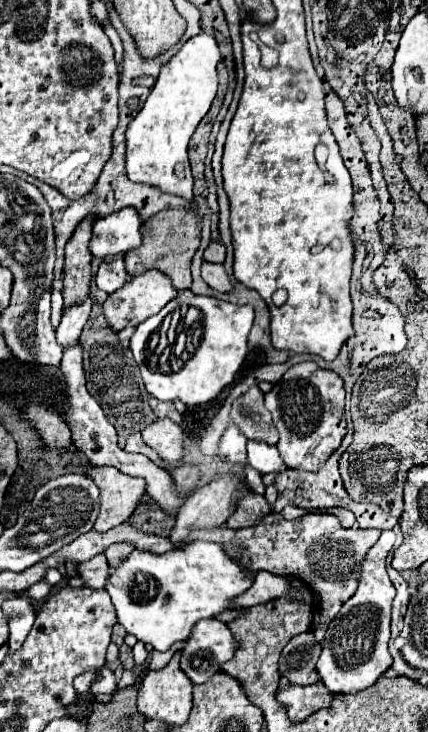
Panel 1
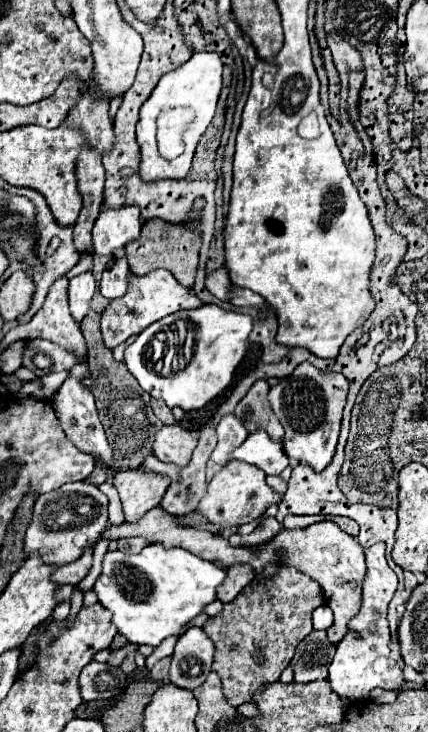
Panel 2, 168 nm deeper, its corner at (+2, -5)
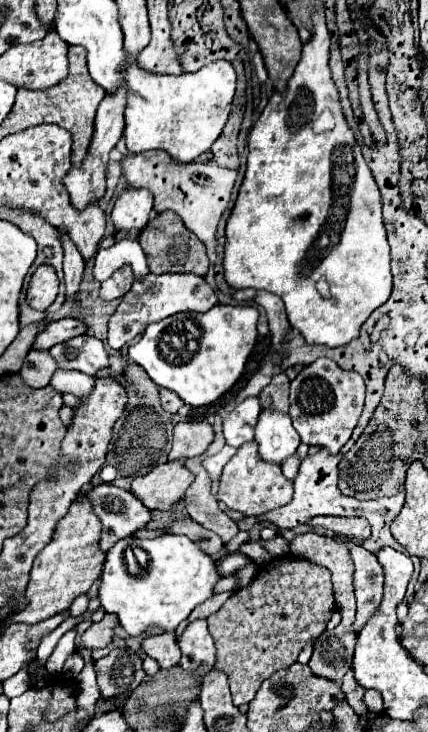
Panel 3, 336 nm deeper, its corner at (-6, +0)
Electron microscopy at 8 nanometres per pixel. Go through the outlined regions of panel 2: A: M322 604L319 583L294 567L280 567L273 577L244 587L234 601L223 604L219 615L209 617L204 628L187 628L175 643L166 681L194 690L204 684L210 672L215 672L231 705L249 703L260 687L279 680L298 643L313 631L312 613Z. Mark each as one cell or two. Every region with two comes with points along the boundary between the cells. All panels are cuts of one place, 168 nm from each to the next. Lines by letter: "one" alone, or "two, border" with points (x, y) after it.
A: two, border (203, 628), (214, 646), (211, 671)

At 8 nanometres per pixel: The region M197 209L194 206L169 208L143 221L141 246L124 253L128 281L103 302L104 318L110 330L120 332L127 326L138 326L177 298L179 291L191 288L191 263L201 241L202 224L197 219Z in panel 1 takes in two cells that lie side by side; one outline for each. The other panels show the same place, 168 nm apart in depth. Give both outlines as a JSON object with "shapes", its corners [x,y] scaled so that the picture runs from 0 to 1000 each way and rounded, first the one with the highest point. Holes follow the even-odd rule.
{"shapes":[[[[453,281],[430,284],[395,284],[376,287],[329,307],[329,336],[322,340],[290,346],[292,367],[301,380],[325,377],[346,369],[367,367],[397,377],[414,396],[444,395],[446,359],[467,337],[472,306],[460,299],[460,286]]],[[[355,367],[325,377],[299,380],[283,393],[255,402],[241,413],[241,428],[257,451],[280,454],[297,445],[315,447],[339,440],[350,432],[369,429],[388,415],[414,407],[418,396],[402,388],[397,377],[376,369]]]]}

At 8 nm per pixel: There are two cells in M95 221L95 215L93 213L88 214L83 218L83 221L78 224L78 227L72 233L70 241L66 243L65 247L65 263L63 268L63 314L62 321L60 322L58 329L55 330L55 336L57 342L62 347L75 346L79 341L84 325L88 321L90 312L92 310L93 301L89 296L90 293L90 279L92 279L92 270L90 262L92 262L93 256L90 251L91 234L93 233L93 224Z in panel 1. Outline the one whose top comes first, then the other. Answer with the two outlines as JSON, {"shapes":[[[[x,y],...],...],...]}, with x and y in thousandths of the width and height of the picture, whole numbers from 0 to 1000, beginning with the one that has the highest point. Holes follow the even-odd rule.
{"shapes":[[[[206,292],[168,318],[152,337],[152,359],[147,366],[147,422],[168,415],[194,413],[210,400],[215,369],[210,358],[217,350],[210,343],[213,320],[222,294]]],[[[201,404],[194,413],[173,414],[159,422],[147,422],[145,439],[129,451],[133,467],[145,474],[175,473],[185,466],[196,444],[206,439],[215,423],[217,411]]]]}

